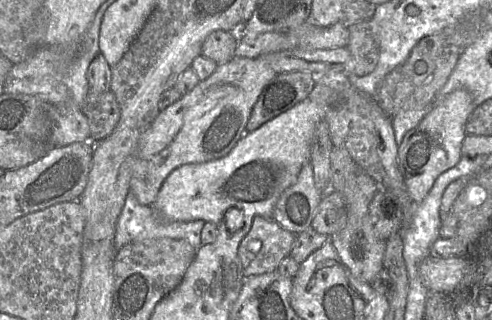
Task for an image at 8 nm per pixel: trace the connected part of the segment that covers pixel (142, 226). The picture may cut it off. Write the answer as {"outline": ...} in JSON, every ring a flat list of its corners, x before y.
{"outline":[[129,191,117,219,114,246,116,251,126,244,148,239,172,238,188,241,196,250,202,246,201,231,205,222,170,221,153,206,141,205]]}

